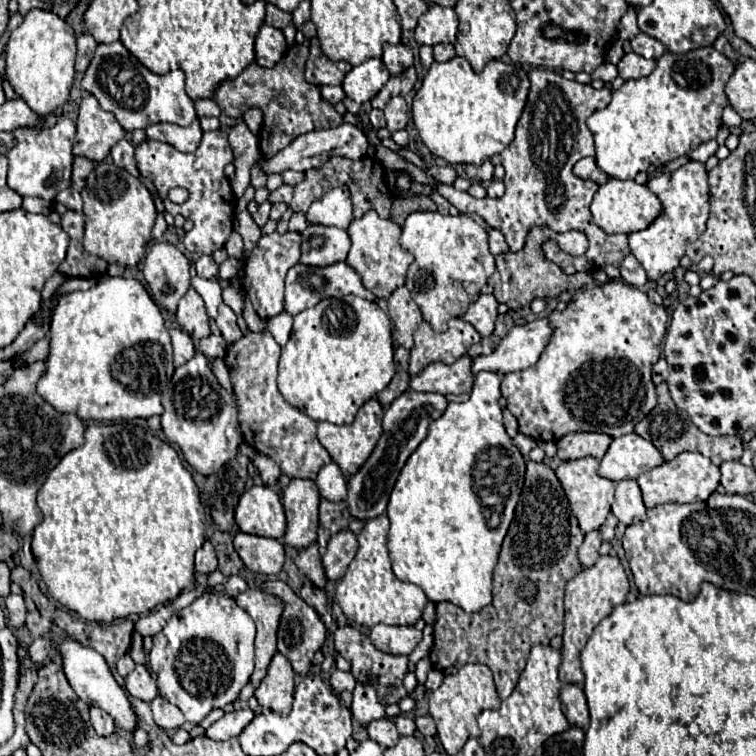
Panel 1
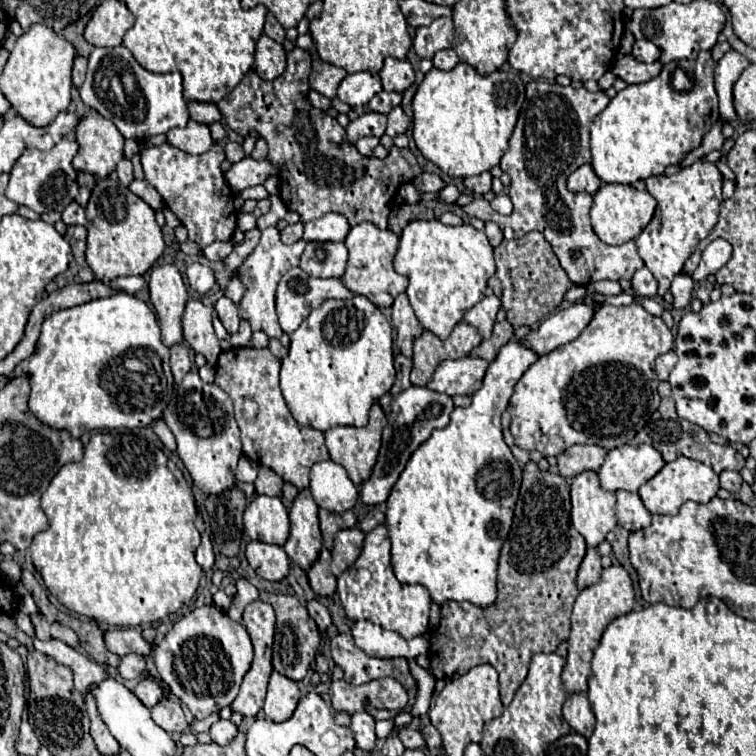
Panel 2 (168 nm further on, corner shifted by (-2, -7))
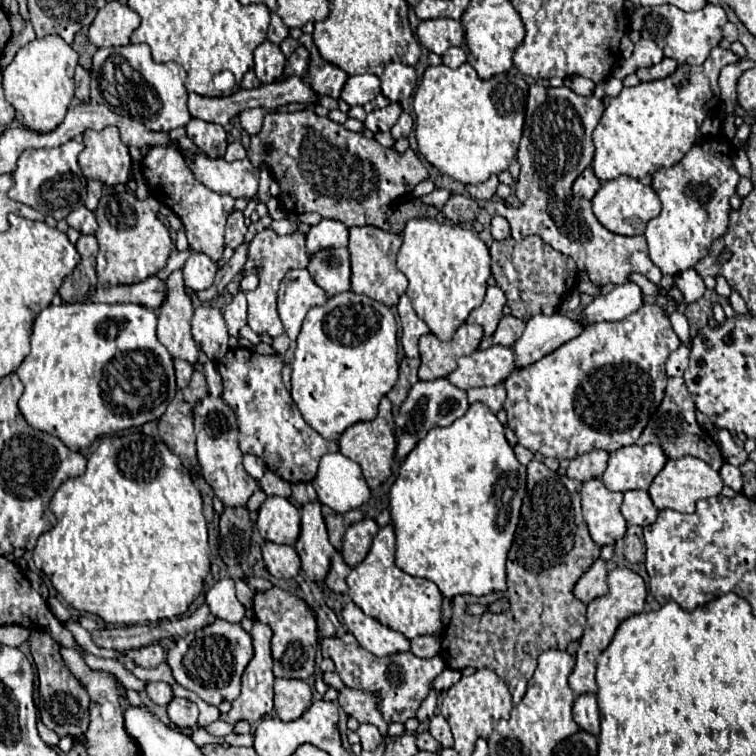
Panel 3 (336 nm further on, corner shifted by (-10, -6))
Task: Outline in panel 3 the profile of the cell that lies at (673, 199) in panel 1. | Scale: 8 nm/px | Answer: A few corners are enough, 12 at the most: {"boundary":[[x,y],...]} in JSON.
{"boundary":[[709,135],[651,189],[649,259],[679,275],[727,233],[739,173]]}

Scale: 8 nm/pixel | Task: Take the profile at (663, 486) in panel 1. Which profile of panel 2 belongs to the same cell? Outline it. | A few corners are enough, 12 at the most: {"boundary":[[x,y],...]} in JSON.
{"boundary":[[699,460],[665,464],[639,496],[651,514],[717,496],[719,476]]}

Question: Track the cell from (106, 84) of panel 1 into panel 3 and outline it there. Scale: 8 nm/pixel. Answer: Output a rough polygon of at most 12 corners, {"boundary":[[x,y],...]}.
{"boundary":[[99,49],[91,101],[153,131],[187,125],[185,69]]}

